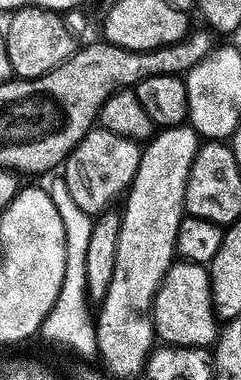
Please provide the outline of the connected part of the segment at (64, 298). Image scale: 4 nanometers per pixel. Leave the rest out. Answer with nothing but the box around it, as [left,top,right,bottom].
[41,179,99,359]

